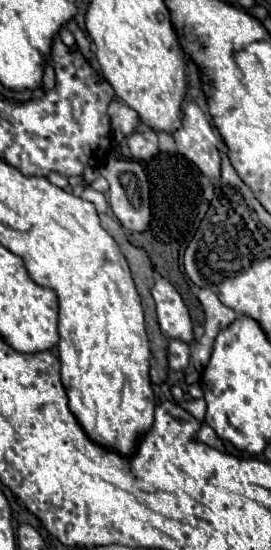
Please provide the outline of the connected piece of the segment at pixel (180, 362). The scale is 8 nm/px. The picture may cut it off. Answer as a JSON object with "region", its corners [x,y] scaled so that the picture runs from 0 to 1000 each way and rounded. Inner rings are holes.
{"region":[[[653,615],[631,618],[616,651],[624,651],[624,669],[683,673],[697,662],[697,625],[675,618],[653,618]]]}

